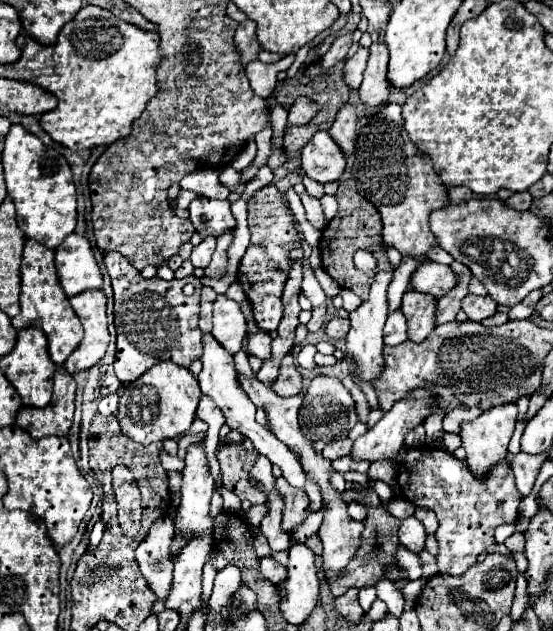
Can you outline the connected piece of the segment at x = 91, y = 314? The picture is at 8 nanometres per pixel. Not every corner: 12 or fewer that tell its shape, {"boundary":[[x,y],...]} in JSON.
{"boundary":[[106,295],[70,297],[84,339],[66,359],[68,373],[96,365],[110,341]]}

